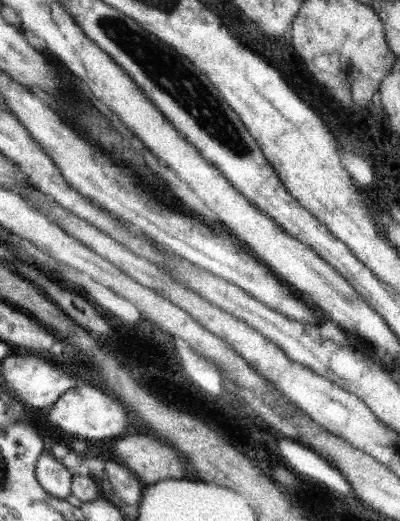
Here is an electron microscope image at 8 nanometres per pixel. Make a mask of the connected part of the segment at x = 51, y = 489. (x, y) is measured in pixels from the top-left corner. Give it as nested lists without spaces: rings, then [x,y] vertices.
[[[46,451],[41,454],[35,471],[40,486],[51,496],[66,499],[71,495],[73,474]]]

